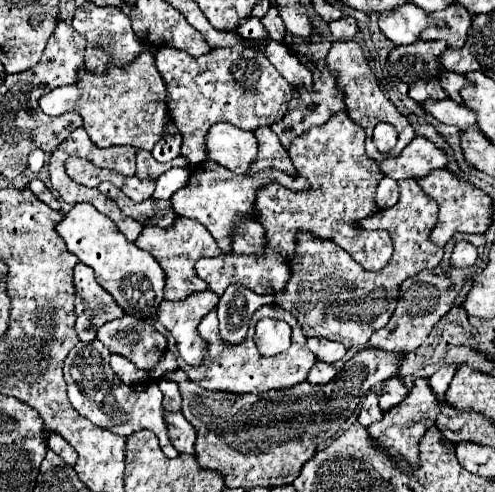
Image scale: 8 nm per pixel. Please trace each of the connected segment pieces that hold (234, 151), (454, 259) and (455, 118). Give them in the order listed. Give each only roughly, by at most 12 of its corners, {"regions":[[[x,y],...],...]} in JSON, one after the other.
{"regions":[[[230,123],[206,135],[208,159],[246,173],[258,139]],[[456,241],[450,267],[472,267],[478,251],[472,243]],[[446,101],[424,103],[438,121],[460,131],[476,127],[476,115],[464,105]]]}

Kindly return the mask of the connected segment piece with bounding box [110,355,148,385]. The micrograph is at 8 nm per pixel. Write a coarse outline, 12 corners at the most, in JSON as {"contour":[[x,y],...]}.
{"contour":[[110,355],[112,371],[122,383],[136,385],[148,371],[134,367],[122,355]]}

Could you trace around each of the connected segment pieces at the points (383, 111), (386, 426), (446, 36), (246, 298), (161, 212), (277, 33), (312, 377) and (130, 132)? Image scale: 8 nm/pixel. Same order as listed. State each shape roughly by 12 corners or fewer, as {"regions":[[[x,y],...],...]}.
{"regions":[[[336,41],[326,69],[336,75],[346,113],[372,142],[378,121],[398,131],[396,149],[412,141],[408,119],[378,89],[362,47]],[[418,377],[398,407],[372,423],[386,453],[416,467],[420,437],[436,423],[438,401]],[[462,5],[428,15],[422,39],[466,43],[472,13]],[[230,285],[218,303],[220,335],[228,343],[246,337],[252,313],[272,305],[258,295]],[[110,181],[98,191],[112,197],[126,217],[166,229],[178,213],[170,199],[136,203]],[[276,3],[262,19],[268,37],[284,41],[284,27]],[[316,361],[308,373],[308,381],[324,385],[334,379],[336,367]],[[148,51],[38,99],[80,111],[98,147],[150,151],[170,121]]]}

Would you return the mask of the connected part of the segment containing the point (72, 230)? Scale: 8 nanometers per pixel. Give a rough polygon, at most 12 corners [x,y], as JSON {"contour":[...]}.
{"contour":[[90,203],[58,235],[130,315],[164,299],[158,261]]}

